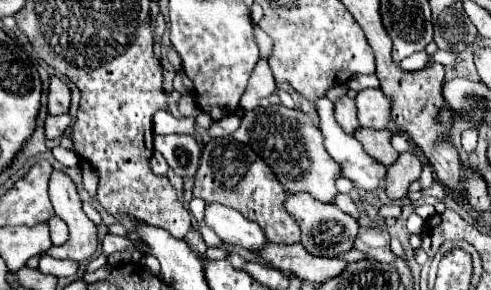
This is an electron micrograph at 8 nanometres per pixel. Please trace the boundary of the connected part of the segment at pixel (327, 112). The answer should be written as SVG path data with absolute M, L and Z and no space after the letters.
M325 97L321 99L315 99L315 109L317 109L317 115L319 115L319 131L323 135L323 143L325 143L325 149L327 153L333 157L333 161L341 167L341 177L349 179L357 189L363 189L363 191L375 191L379 189L383 183L385 183L385 175L387 175L387 167L383 163L377 163L377 159L373 159L369 153L365 153L365 149L361 147L361 143L347 135L333 119L333 103Z

